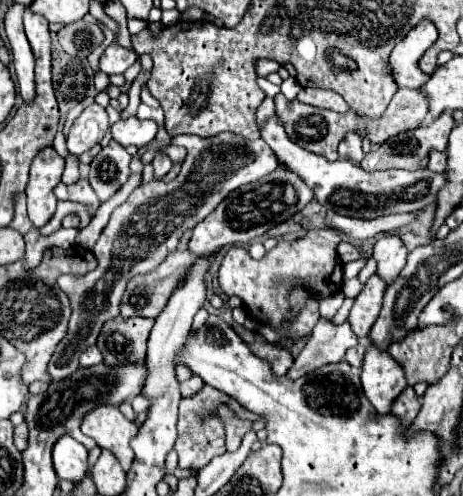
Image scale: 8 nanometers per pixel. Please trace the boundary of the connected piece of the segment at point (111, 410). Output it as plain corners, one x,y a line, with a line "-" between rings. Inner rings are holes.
100,405
98,409
92,409
84,415
80,427
84,435
92,437
98,443
98,447
112,451
122,463
124,471
130,469
130,463
134,459
130,441
138,433
138,427
128,421
116,405

